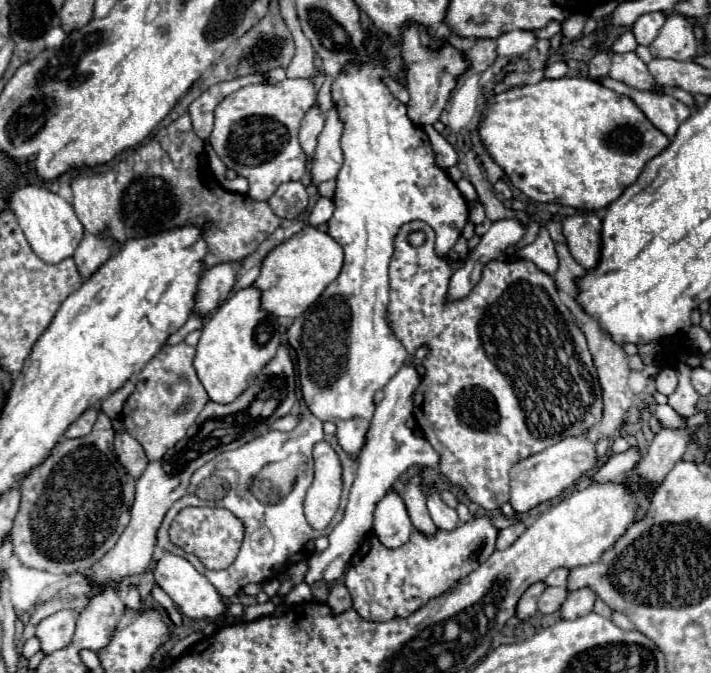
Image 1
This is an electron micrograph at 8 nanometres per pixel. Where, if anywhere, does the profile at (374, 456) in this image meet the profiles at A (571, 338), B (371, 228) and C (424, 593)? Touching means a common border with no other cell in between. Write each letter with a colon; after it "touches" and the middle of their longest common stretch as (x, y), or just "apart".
A: touches (434, 449)
B: touches (366, 431)
C: touches (355, 553)

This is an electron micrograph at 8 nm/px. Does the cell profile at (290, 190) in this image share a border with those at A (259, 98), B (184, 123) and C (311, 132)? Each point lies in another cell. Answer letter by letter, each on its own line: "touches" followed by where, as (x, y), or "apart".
A: touches (280, 184)
B: touches (273, 211)
C: apart

